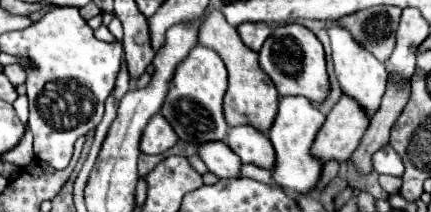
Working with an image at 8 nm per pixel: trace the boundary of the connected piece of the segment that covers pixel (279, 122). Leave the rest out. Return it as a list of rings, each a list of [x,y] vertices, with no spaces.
[[[281,96],[279,98],[279,112],[275,116],[273,126],[269,128],[267,136],[275,148],[275,168],[273,180],[291,192],[309,194],[321,176],[321,162],[311,156],[311,144],[315,134],[323,126],[325,116],[303,96]]]

